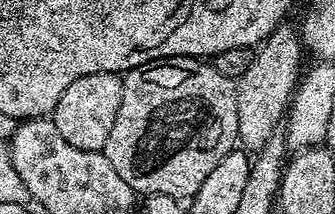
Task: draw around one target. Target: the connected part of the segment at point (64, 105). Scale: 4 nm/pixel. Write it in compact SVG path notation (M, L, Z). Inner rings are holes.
M84 73L63 95L59 95L59 103L54 105L51 118L59 127L60 134L67 139L68 143L83 151L102 152L107 143L107 135L111 135L111 126L115 124L115 115L119 115L119 99L123 95L121 77L116 73Z

